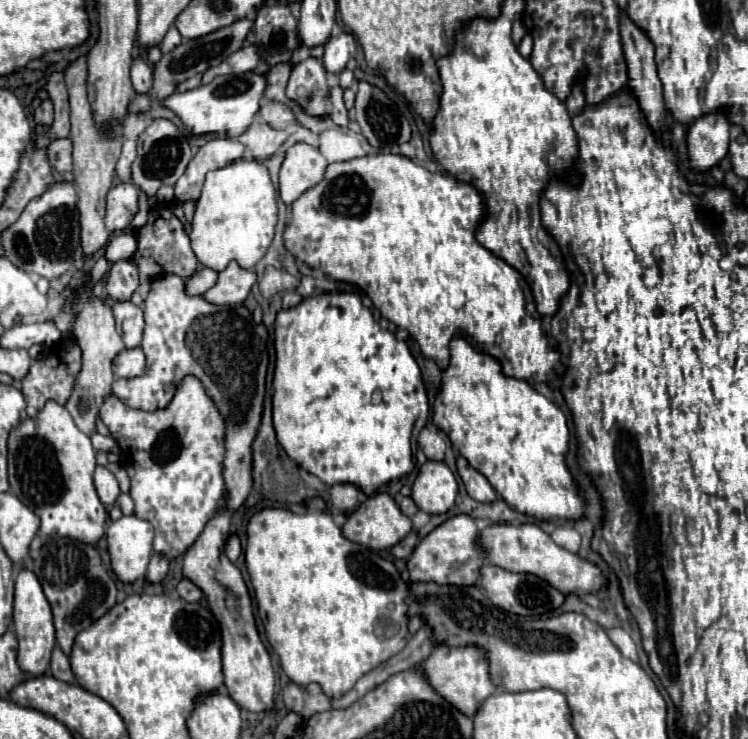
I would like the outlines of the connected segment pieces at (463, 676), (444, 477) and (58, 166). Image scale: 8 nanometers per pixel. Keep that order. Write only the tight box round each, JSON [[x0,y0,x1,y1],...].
[[419,645,495,717],[413,461,457,513],[47,139,73,173]]

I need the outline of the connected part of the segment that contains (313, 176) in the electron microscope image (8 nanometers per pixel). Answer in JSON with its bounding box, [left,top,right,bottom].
[279,143,327,205]

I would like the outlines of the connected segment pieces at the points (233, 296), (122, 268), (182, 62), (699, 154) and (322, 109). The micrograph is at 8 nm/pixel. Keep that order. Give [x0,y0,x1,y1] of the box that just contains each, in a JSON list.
[[203,261,257,305],[105,261,139,301],[127,19,253,113],[687,113,731,173],[287,57,327,115]]

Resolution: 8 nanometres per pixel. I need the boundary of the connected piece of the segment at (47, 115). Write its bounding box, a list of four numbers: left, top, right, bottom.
[33,99,53,127]

